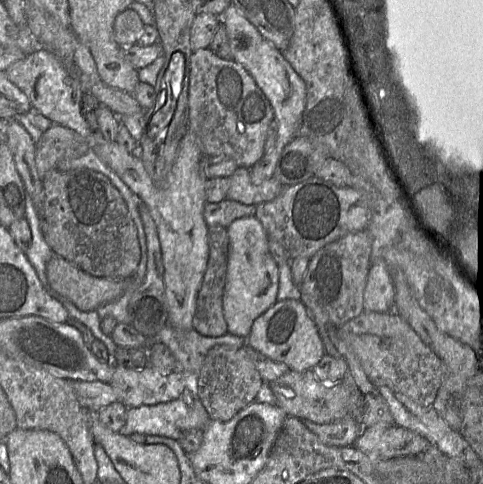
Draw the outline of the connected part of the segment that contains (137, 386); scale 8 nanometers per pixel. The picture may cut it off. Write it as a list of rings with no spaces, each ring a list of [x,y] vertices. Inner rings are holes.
[[[146,365],[141,369],[116,366],[108,384],[115,391],[118,401],[121,401],[127,408],[134,408],[142,405],[164,403],[181,397],[187,388],[187,376],[184,376],[179,369],[169,374],[162,374],[150,365]]]

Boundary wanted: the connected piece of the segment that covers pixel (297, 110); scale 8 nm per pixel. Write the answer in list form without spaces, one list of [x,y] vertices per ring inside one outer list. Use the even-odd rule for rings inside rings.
[[[232,3],[219,17],[228,35],[233,59],[250,73],[258,87],[266,95],[278,124],[278,136],[274,148],[268,153],[264,153],[257,163],[249,169],[252,183],[259,185],[274,176],[284,148],[297,136],[306,106],[306,85],[282,52],[266,40]]]

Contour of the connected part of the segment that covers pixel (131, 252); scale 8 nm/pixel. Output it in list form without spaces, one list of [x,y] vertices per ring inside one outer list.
[[[88,168],[54,169],[46,173],[42,185],[39,227],[54,254],[98,278],[128,279],[135,273],[141,259],[137,229],[123,197],[106,176]]]

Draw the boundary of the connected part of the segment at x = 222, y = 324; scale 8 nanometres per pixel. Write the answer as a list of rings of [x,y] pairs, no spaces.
[[[222,226],[208,227],[209,256],[202,284],[197,295],[196,309],[193,316],[193,329],[198,333],[219,337],[228,332],[223,312],[223,296],[226,283],[227,262],[229,253],[229,238],[227,228]]]

